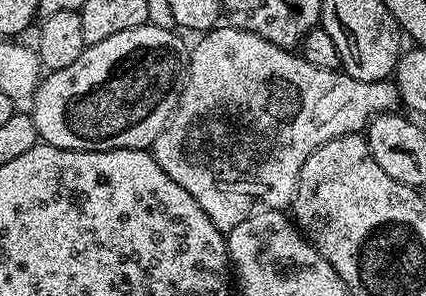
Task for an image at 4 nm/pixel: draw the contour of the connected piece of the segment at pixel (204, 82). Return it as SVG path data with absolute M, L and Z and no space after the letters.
M217 26L203 33L197 40L200 41L194 46L191 45L190 48L188 79L184 81L184 89L180 91L178 106L174 110L174 114L170 114L162 134L158 134L150 151L158 162L158 166L162 166L162 170L166 170L166 174L170 174L170 178L174 178L174 182L178 182L178 186L182 186L182 190L186 190L186 194L190 194L190 198L194 198L194 202L198 202L198 206L202 206L202 210L206 210L210 222L214 222L214 226L218 226L220 231L225 234L232 232L234 226L238 226L238 222L250 218L256 212L287 209L291 205L292 199L296 197L296 187L302 166L306 162L306 158L310 158L310 154L314 154L314 150L318 150L326 142L339 136L355 136L363 133L375 116L380 116L384 112L396 112L402 104L400 92L391 79L378 82L358 82L347 76L343 70L322 70L318 66L310 66L310 62L306 62L303 56L295 51L278 46L250 30Z

